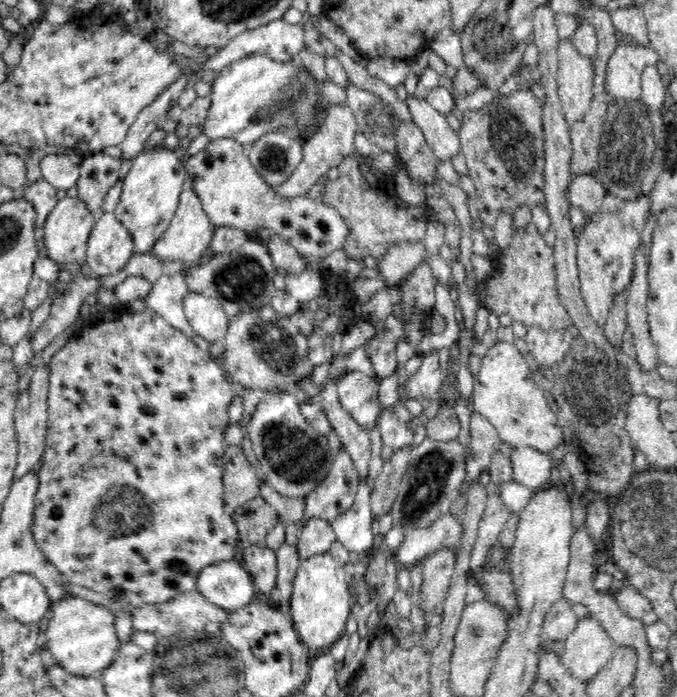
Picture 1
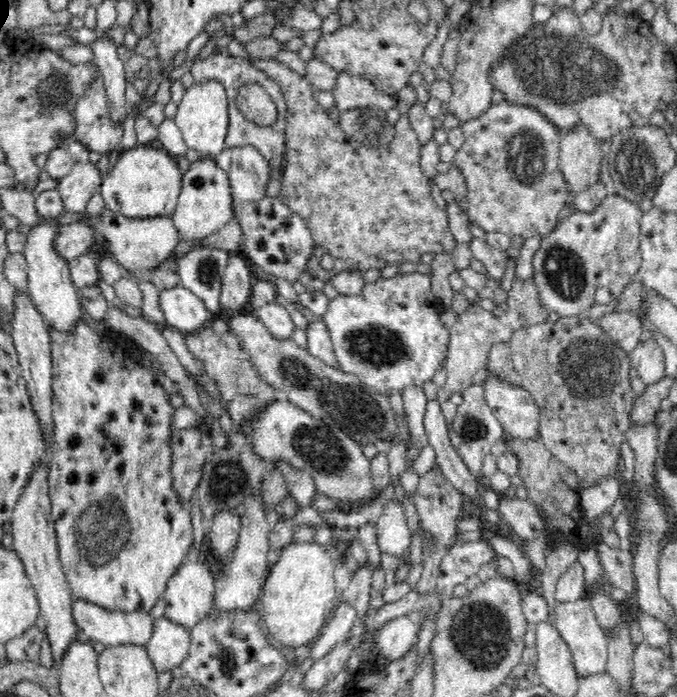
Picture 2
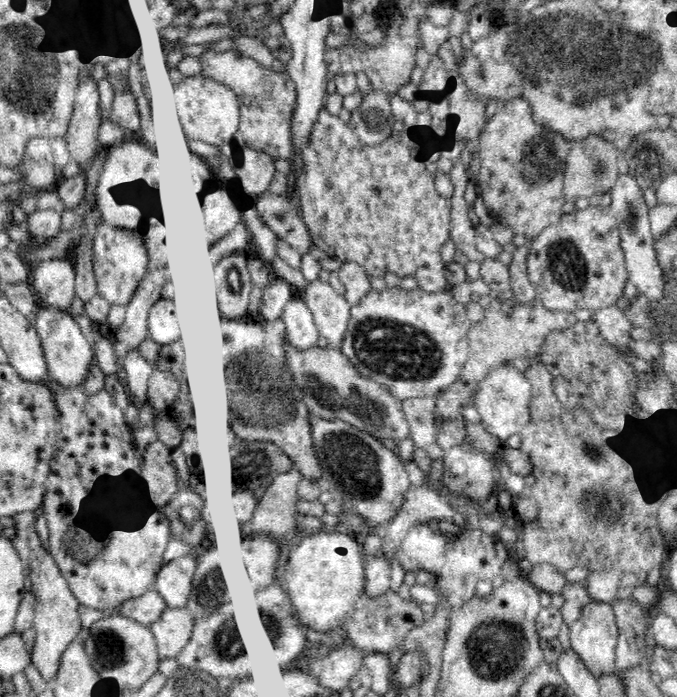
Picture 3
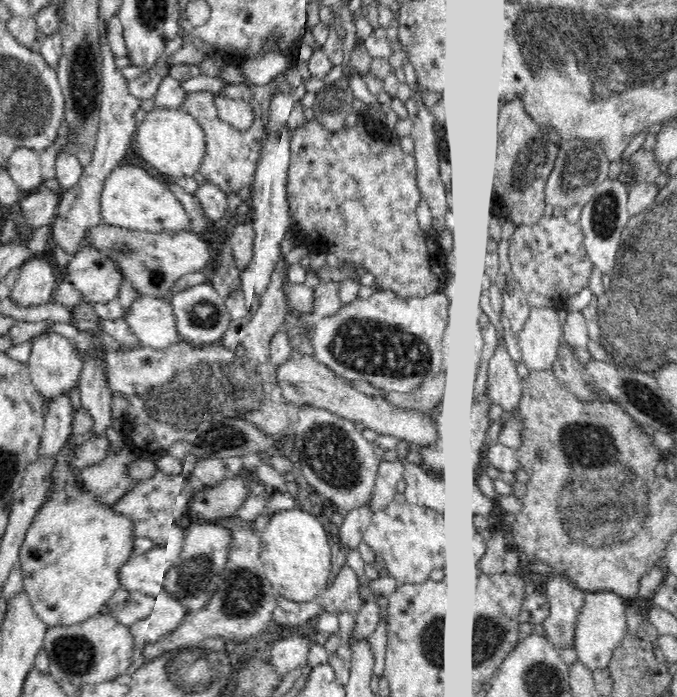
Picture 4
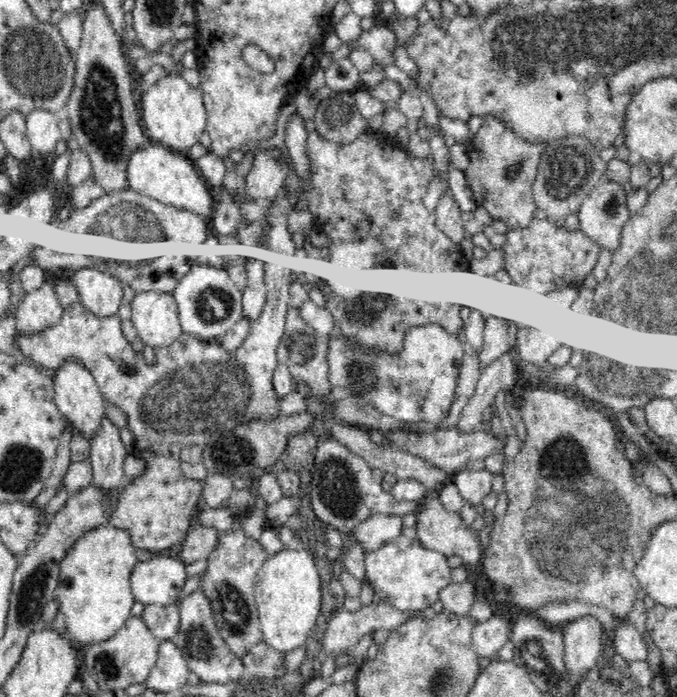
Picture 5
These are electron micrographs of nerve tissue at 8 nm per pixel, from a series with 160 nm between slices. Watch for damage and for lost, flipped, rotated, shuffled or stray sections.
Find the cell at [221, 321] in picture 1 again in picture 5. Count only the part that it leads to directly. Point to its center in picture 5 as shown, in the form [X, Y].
[155, 316]

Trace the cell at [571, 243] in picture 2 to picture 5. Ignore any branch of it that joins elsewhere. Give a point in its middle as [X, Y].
[542, 258]

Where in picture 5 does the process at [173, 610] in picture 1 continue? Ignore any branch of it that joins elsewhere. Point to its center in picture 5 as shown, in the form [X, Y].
[171, 671]

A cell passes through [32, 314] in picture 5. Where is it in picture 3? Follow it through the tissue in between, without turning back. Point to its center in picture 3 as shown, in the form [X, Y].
[54, 284]

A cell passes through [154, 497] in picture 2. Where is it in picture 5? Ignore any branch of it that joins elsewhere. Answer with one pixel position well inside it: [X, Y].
[95, 594]

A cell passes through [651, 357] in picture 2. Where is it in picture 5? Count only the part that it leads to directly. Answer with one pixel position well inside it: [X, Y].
[666, 420]

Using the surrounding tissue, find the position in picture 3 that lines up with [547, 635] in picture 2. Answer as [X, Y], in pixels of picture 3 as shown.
[564, 634]

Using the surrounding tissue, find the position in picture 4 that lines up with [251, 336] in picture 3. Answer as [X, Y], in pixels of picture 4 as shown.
[219, 356]

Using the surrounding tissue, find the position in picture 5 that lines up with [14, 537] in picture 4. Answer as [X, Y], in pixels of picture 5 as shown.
[43, 545]

